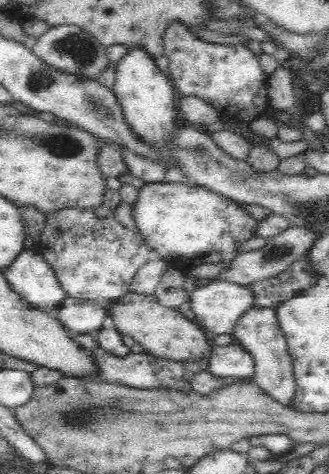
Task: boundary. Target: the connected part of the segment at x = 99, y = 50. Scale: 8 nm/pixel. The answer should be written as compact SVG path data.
M61 24L47 28L44 35L38 38L30 50L47 66L83 78L98 78L98 74L106 70L109 64L106 47L100 44L93 34L74 24Z

